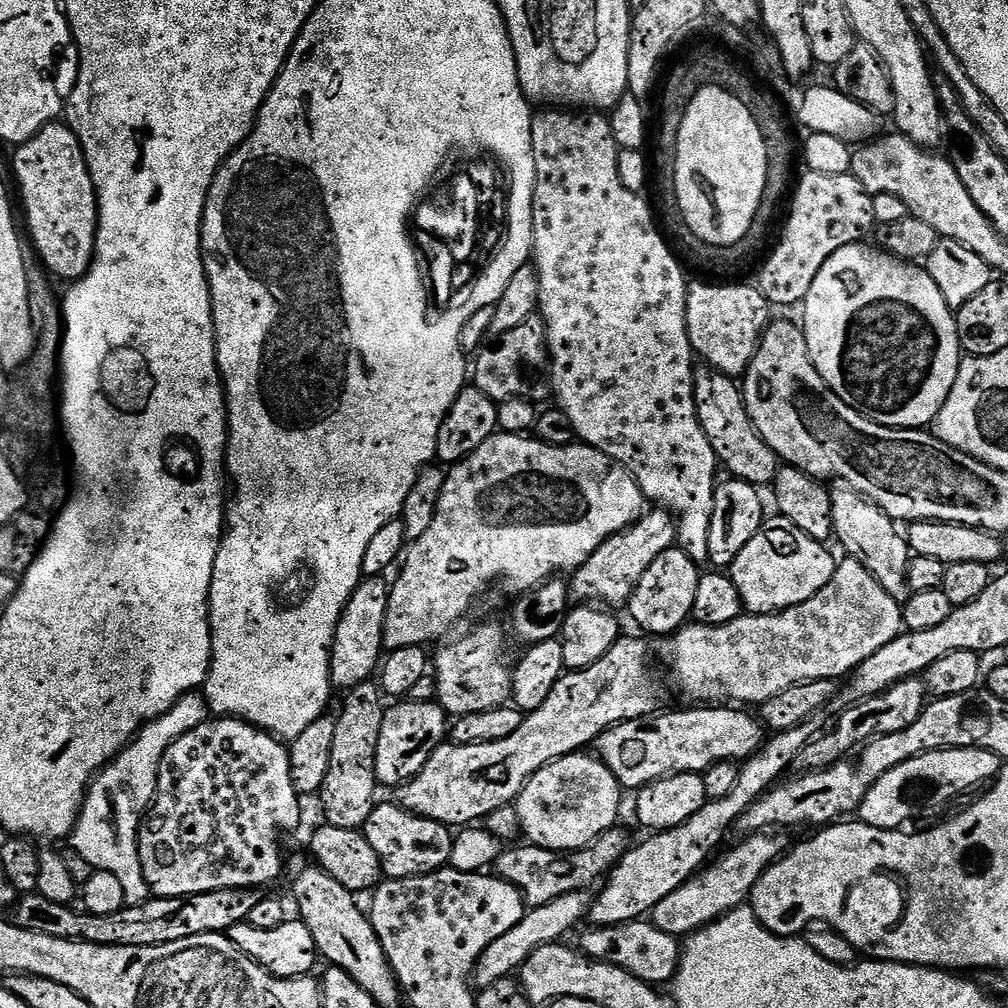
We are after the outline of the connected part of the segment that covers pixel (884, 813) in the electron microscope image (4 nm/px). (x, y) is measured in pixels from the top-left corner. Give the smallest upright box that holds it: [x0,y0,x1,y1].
[858,748,1001,829]

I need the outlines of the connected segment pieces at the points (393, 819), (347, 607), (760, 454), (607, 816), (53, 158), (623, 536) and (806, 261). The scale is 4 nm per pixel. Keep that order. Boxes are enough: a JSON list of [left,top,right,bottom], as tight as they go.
[[362,802,454,880],[330,576,390,690],[694,366,778,486],[514,751,621,852],[12,122,100,282],[570,510,676,609],[758,171,876,306]]

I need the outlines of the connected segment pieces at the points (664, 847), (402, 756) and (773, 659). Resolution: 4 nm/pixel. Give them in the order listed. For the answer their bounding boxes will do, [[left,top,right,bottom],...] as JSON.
[[587,719,817,928],[376,698,450,786],[659,558,902,706]]

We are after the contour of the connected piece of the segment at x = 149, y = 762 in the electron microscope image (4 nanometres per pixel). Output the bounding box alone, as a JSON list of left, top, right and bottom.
[70,692,202,905]

